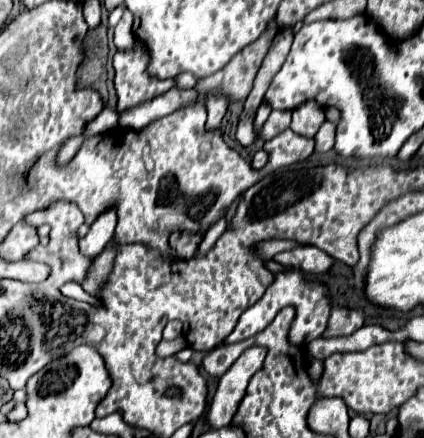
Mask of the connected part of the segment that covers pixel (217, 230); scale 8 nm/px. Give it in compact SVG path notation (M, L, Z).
M221 217L207 231L194 256L200 257L206 254L213 247L217 239L222 235L226 228L227 221L225 217Z

